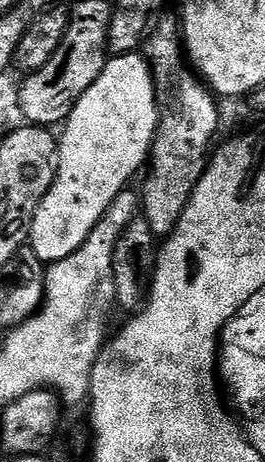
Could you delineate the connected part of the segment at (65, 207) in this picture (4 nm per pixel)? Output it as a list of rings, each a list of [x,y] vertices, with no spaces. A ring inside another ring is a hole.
[[[140,53],[118,54],[105,63],[103,72],[87,92],[75,104],[75,108],[63,123],[65,131],[59,134],[57,147],[57,175],[53,178],[47,196],[41,199],[35,212],[29,242],[41,261],[52,264],[71,256],[91,236],[95,224],[111,208],[111,200],[119,196],[121,190],[137,173],[142,173],[153,149],[153,137],[157,131],[157,93],[153,87],[153,74],[149,63]]]

